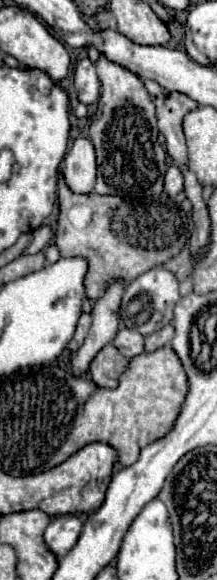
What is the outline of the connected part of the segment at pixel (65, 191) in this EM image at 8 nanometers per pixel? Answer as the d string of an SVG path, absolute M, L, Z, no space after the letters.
M61 180L55 246L63 258L79 256L87 260L85 294L97 300L105 294L113 278L121 276L125 282L135 280L149 268L161 266L165 260L177 256L185 246L185 232L179 208L167 196L159 200L125 202L119 196L73 194Z

